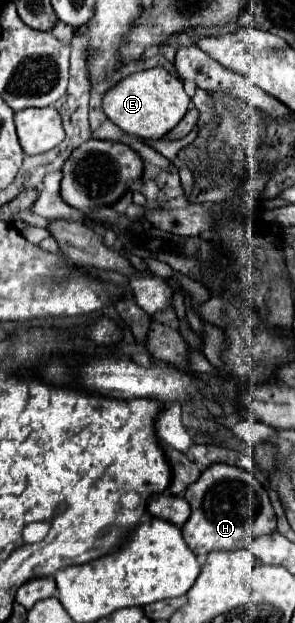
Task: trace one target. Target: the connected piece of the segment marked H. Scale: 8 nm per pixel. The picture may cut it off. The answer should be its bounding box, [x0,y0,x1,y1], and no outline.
[181,463,277,555]

